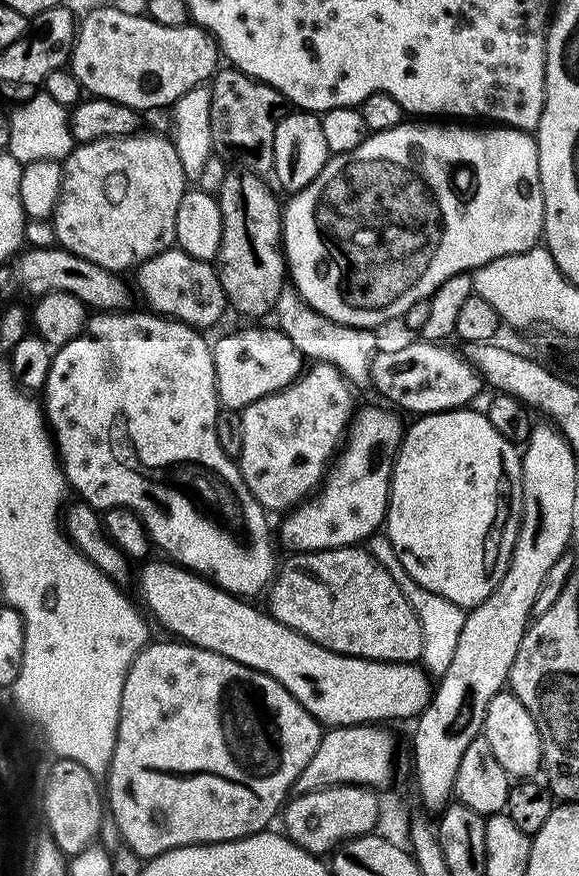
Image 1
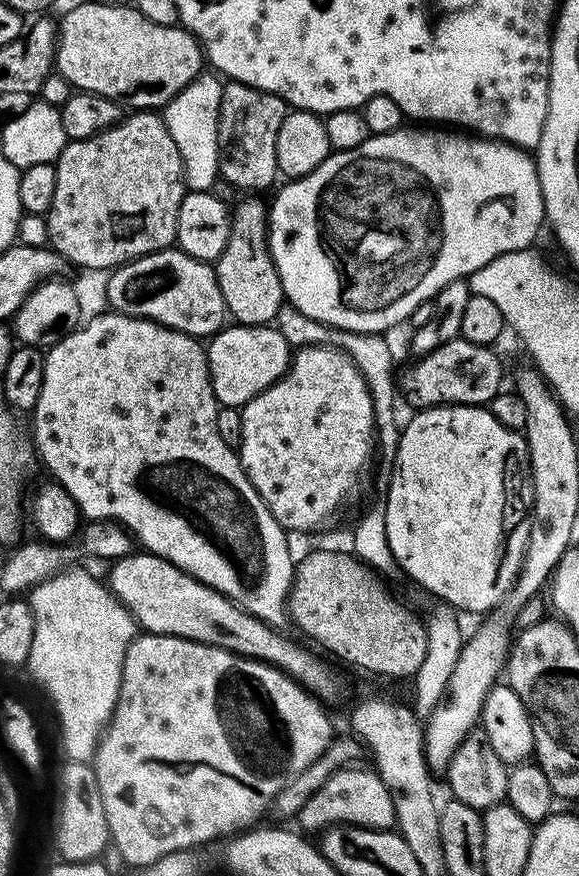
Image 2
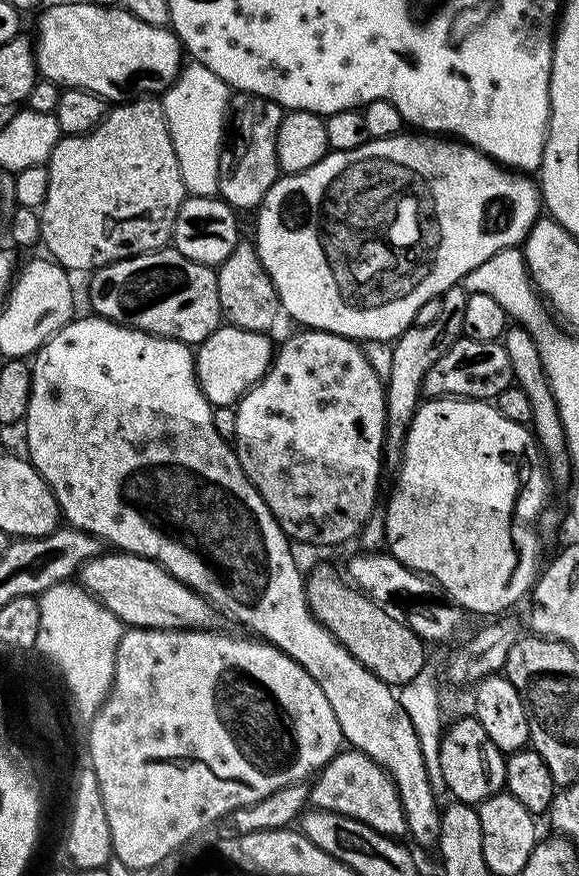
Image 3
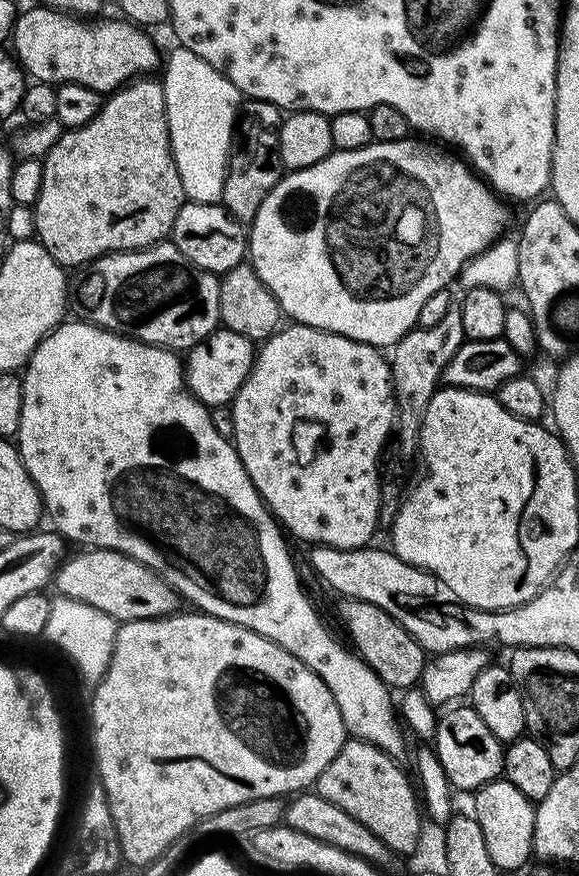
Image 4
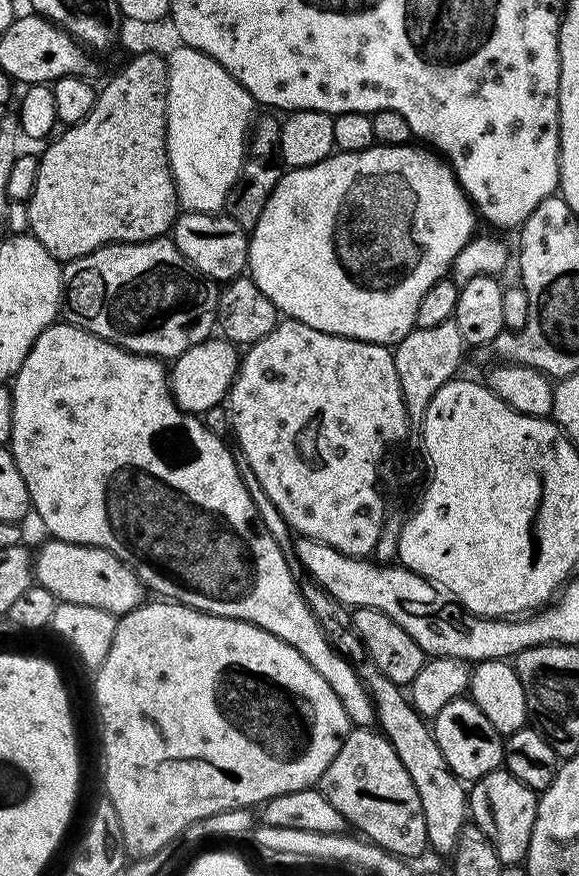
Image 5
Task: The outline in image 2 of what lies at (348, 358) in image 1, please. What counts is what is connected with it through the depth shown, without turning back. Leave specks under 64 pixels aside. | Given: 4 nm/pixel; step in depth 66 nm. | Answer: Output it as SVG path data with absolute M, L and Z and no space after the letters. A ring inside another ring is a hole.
M289 304L280 308L274 322L282 336L286 338L289 347L331 344L332 347L342 348L351 357L356 367L363 373L368 389L371 390L375 410L378 456L395 461L401 434L410 424L416 410L408 401L398 399L398 386L397 383L396 386L394 384L394 356L386 340L388 338L379 333L350 332L344 329L331 328L320 320L302 314L297 308ZM396 396L398 401L396 401Z

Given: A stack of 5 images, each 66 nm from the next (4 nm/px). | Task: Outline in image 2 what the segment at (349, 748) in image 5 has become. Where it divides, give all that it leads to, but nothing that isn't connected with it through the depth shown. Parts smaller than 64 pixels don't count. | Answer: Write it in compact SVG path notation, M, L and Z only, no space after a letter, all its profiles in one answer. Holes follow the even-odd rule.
M349 766L335 772L328 781L302 806L298 817L301 824L308 832L323 833L324 829L337 824L352 824L355 828L378 828L388 830L396 823L394 802L390 798L390 790L386 782L371 767Z

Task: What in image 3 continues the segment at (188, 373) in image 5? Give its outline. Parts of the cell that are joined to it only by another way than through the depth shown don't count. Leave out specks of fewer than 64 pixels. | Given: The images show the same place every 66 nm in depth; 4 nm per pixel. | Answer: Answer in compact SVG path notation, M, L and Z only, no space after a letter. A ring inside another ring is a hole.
M231 326L215 328L195 349L196 377L208 401L217 408L239 404L241 398L272 367L274 344L262 332L251 332Z

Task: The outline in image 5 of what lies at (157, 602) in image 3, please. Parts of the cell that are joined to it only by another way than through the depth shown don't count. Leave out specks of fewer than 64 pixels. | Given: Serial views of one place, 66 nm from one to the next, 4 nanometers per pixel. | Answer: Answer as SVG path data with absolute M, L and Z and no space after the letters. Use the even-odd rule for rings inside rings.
M51 538L45 541L45 544L34 552L34 580L46 590L50 590L50 594L54 594L57 601L101 608L103 612L111 612L117 618L145 603L144 583L136 577L130 566L110 554L110 550Z

